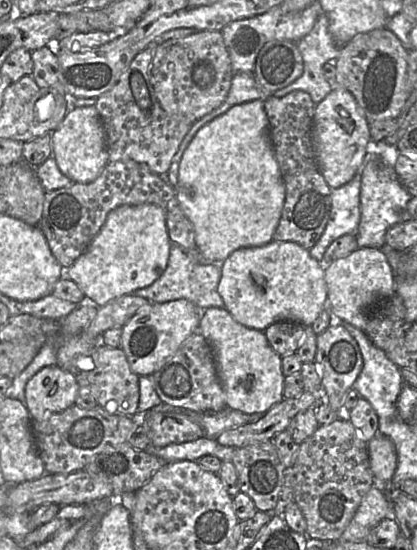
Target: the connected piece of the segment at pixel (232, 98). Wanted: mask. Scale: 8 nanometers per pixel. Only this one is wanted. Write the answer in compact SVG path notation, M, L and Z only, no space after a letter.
M253 72L252 73L237 73L234 75L230 90L224 102L203 116L201 119L196 121L190 130L187 132L183 141L181 142L179 149L175 156L173 157L172 163L170 165L168 172L170 185L176 186L178 182L178 169L181 158L186 150L187 146L195 136L195 134L206 124L211 122L218 116L226 113L231 107L239 105L242 103L262 99L264 100L264 92L257 85Z

